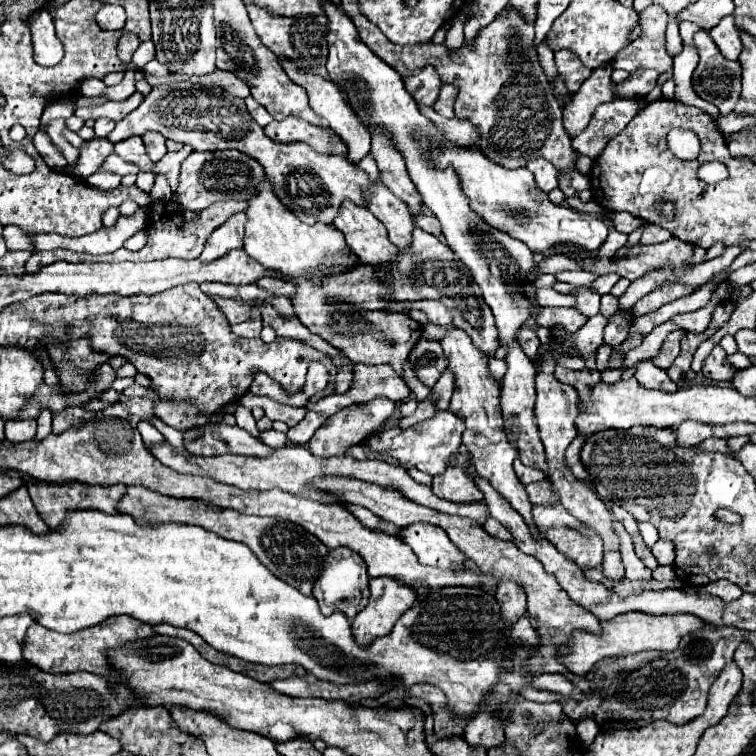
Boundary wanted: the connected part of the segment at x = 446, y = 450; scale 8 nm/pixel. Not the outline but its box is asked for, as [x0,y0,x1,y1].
[365,410,465,476]

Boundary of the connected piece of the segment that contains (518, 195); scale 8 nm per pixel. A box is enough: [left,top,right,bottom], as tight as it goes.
[431,144,609,252]

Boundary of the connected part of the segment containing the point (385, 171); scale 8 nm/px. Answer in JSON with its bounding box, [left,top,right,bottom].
[371,132,423,220]

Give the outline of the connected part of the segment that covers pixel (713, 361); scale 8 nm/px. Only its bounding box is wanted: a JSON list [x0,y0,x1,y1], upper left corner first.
[701,346,735,382]

